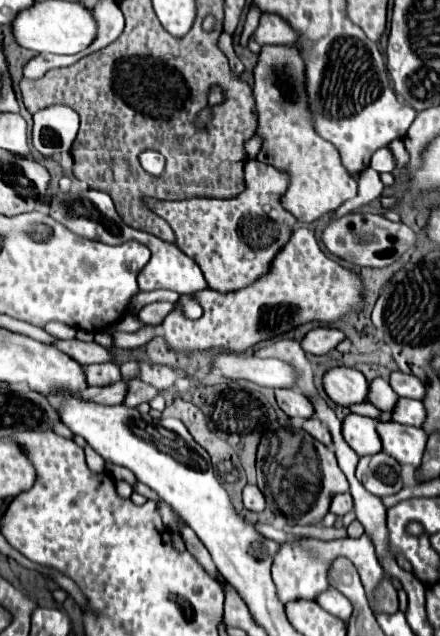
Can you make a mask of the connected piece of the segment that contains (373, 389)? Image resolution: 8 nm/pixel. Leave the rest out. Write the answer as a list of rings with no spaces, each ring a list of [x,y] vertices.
[[[375,378],[371,384],[369,384],[369,402],[375,404],[379,410],[383,412],[391,412],[397,404],[399,396],[393,392],[391,384],[383,378]]]

